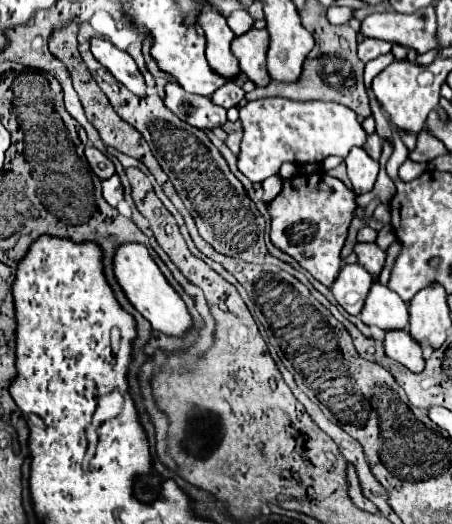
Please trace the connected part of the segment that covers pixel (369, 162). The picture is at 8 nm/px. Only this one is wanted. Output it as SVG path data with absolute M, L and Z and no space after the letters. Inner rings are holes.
M353 148L347 154L345 164L347 164L349 180L353 184L353 192L355 194L371 192L379 174L379 162L369 158L369 154L363 148Z

